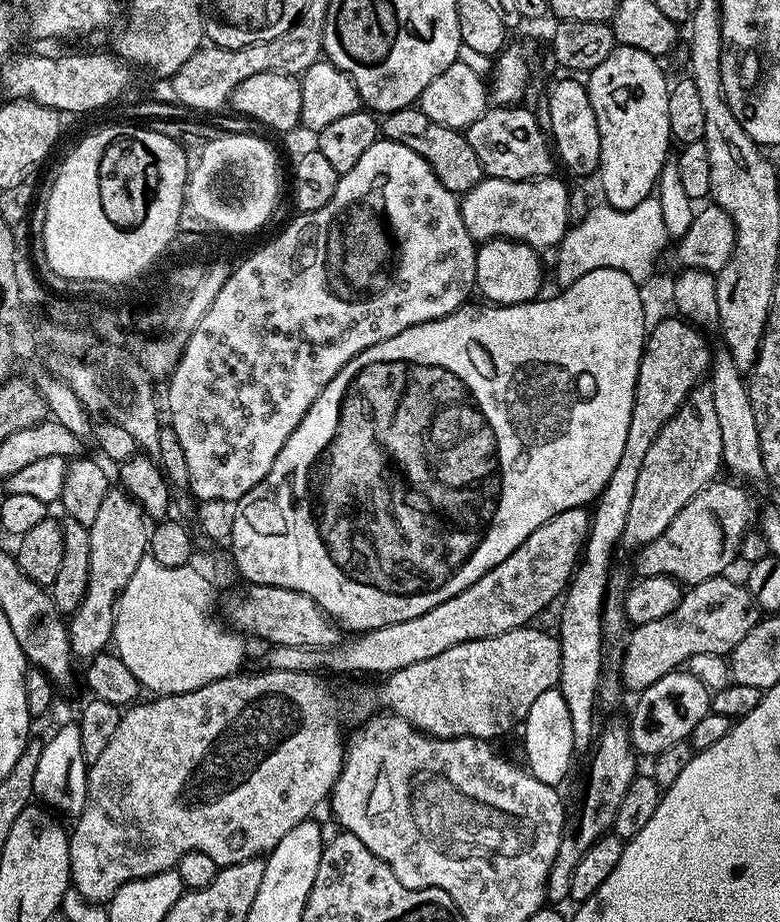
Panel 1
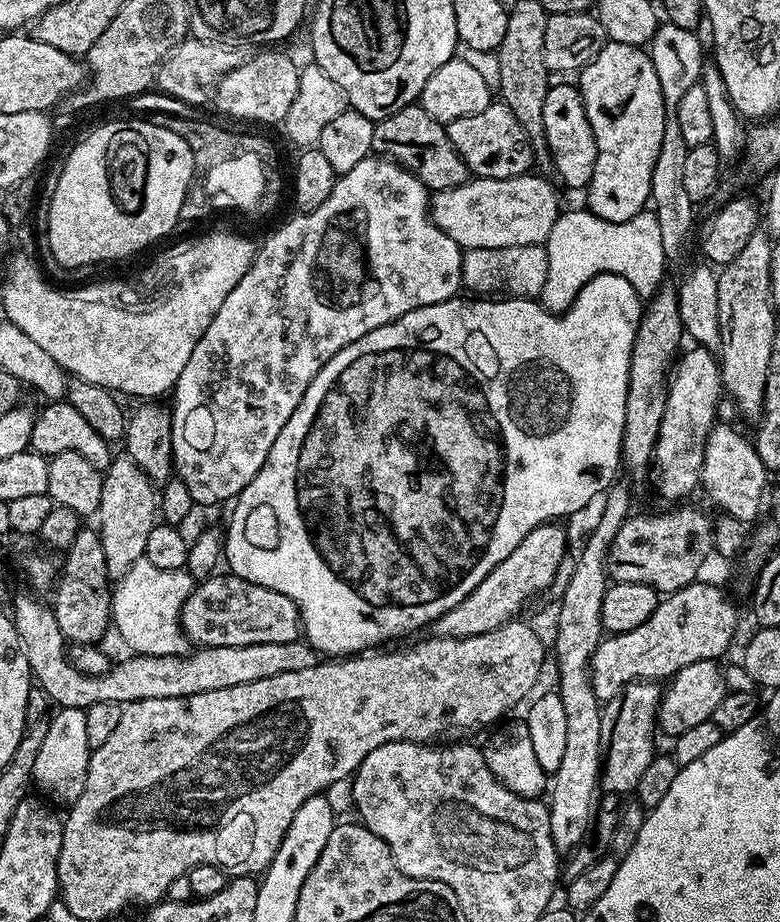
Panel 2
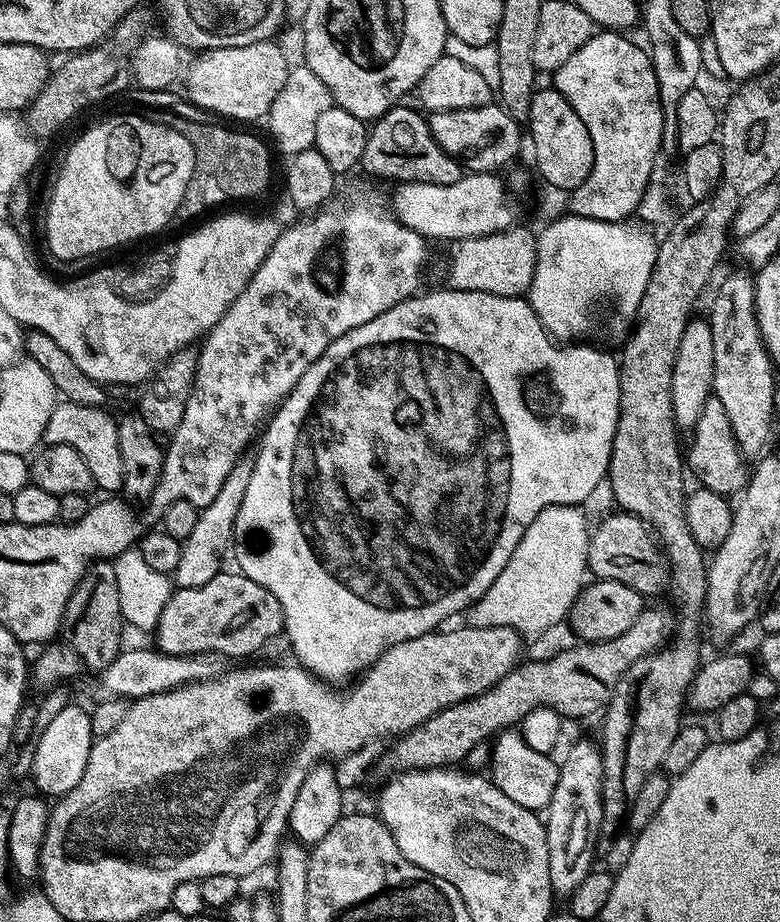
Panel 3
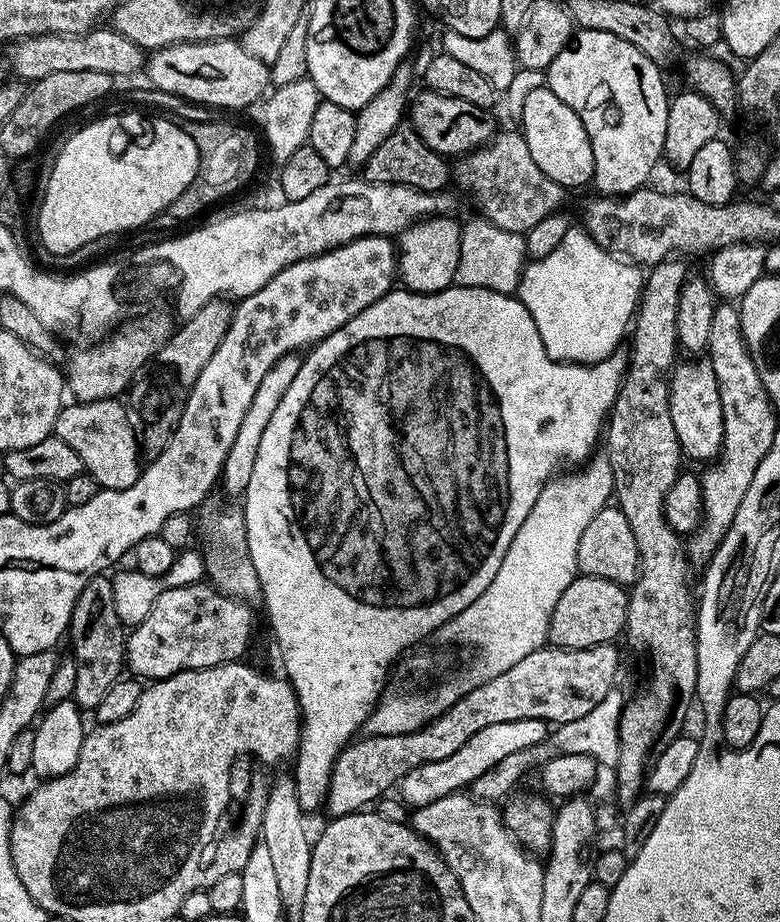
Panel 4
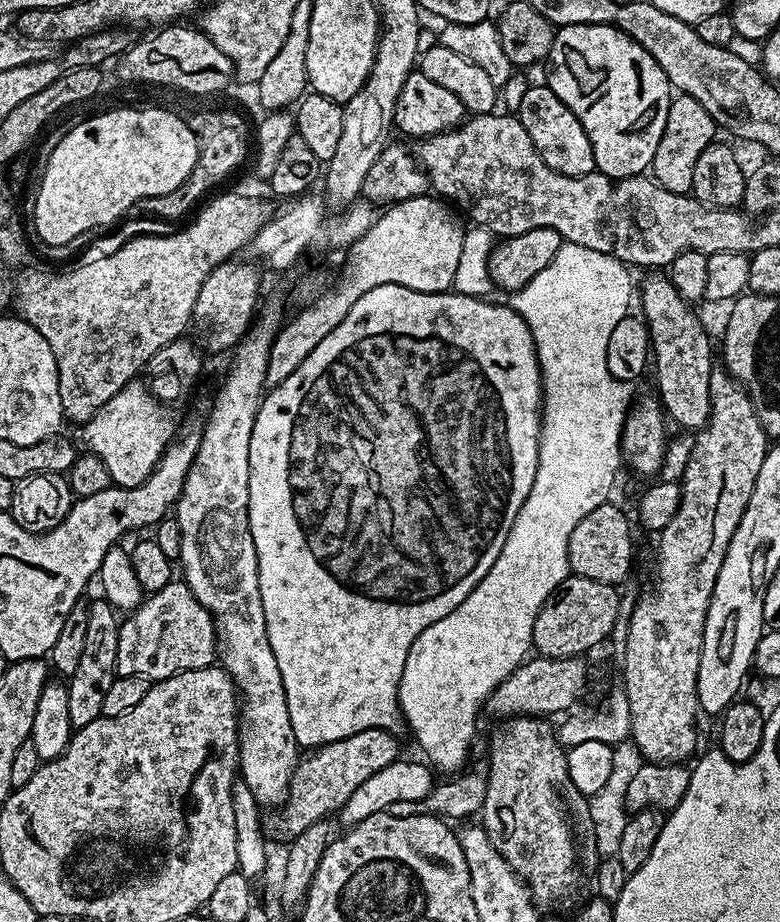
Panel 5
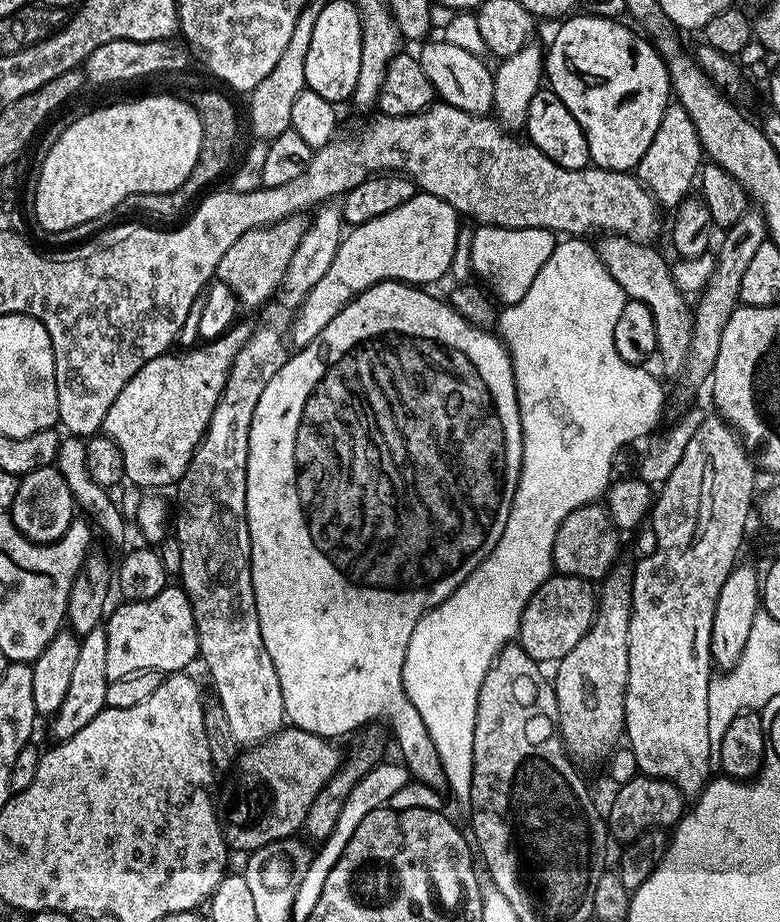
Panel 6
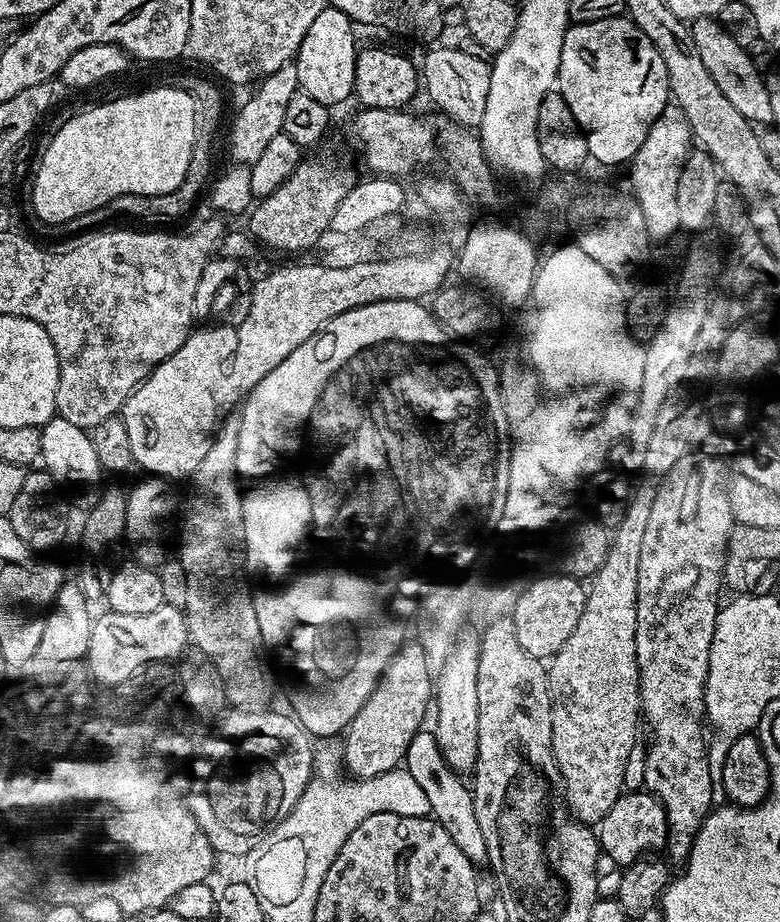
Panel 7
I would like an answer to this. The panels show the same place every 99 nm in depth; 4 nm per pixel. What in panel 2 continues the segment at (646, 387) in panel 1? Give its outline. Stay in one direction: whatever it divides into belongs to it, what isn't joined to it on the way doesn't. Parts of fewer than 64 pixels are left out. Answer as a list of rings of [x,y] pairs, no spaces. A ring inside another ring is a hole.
[[[621,482],[613,483],[612,487],[603,493],[604,505],[600,508],[600,517],[588,536],[588,541],[580,548],[576,560],[572,564],[572,577],[560,594],[560,609],[556,612],[556,668],[560,671],[560,687],[558,693],[562,700],[563,709],[566,710],[566,750],[563,751],[561,765],[550,780],[550,794],[552,800],[547,801],[550,814],[550,834],[554,838],[557,853],[571,854],[576,847],[588,837],[594,824],[594,805],[598,800],[598,785],[600,783],[600,747],[602,746],[602,722],[600,713],[602,702],[596,697],[592,685],[592,655],[594,654],[602,637],[605,635],[602,622],[602,600],[606,598],[606,590],[610,583],[608,575],[608,551],[618,534],[622,530],[622,522],[626,522],[632,508],[632,496],[628,488]]]

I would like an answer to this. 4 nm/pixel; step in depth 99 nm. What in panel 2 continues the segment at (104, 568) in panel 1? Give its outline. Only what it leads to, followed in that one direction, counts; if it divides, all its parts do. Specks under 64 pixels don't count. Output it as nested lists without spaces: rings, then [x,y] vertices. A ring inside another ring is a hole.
[[[127,454],[113,455],[110,466],[103,469],[102,502],[98,513],[98,531],[102,538],[102,550],[106,550],[106,570],[109,581],[121,580],[134,566],[144,559],[150,530],[158,522],[158,488]]]

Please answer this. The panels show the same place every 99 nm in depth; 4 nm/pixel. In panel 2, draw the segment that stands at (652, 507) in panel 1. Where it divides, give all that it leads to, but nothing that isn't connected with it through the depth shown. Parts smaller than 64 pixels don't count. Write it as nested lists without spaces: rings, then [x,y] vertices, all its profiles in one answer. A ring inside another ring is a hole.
[[[692,346],[692,349],[681,351],[678,359],[674,364],[674,371],[671,373],[670,379],[667,383],[668,386],[668,397],[666,398],[666,410],[662,414],[662,426],[660,427],[660,433],[658,434],[658,442],[656,443],[656,449],[652,455],[654,463],[650,468],[650,480],[656,483],[656,492],[664,500],[676,500],[672,502],[680,502],[683,496],[688,496],[692,491],[698,488],[700,484],[700,471],[702,470],[702,462],[706,455],[707,440],[710,438],[710,432],[713,427],[718,423],[717,412],[719,410],[719,404],[722,397],[725,395],[724,383],[722,382],[722,374],[720,373],[720,361],[714,355],[714,352],[704,347]]]

